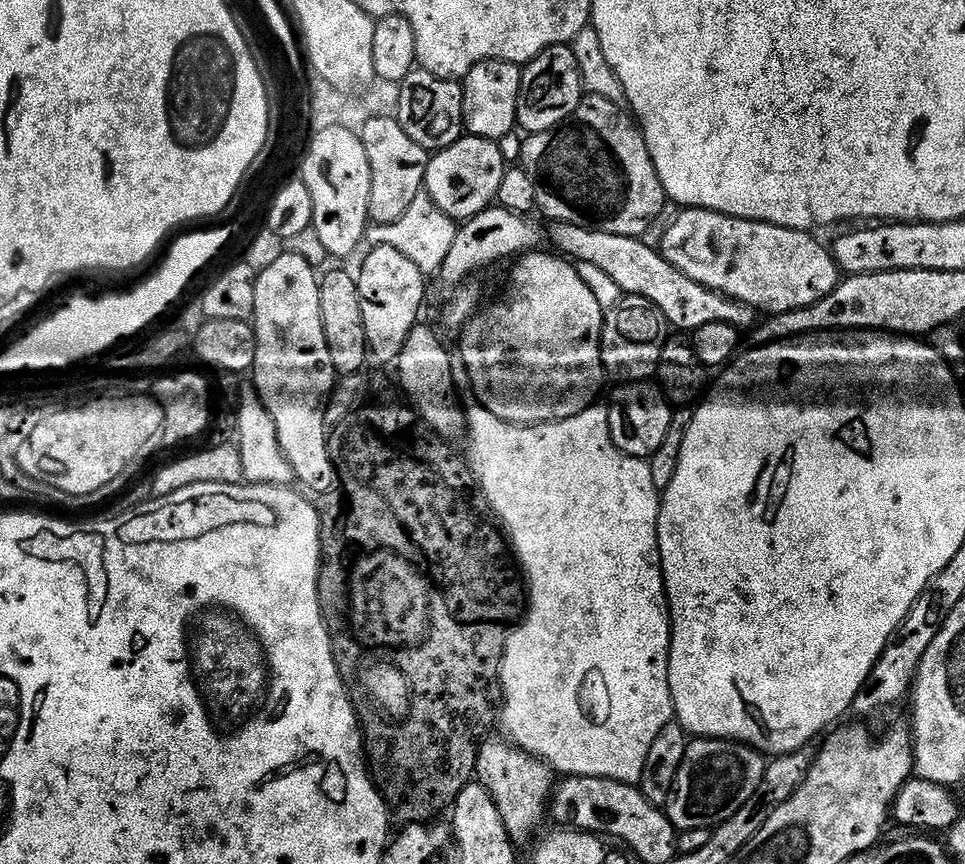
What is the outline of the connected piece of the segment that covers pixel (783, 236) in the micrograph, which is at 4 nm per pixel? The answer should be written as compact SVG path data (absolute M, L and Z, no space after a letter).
M685 208L677 213L672 225L665 230L660 244L658 243L660 256L670 267L711 292L739 301L761 313L771 314L810 306L822 297L829 296L836 289L837 269L830 263L829 253L820 252L819 242L812 237L815 235L779 228L773 224L734 218L705 208Z

